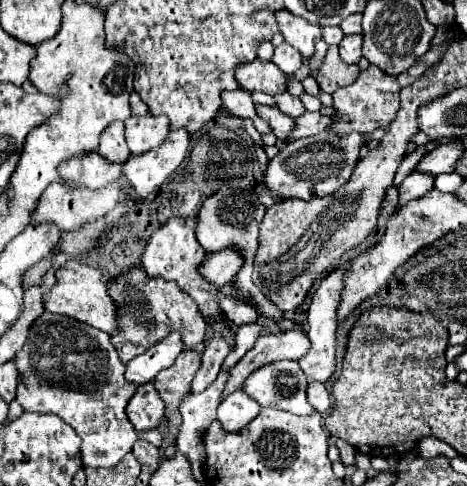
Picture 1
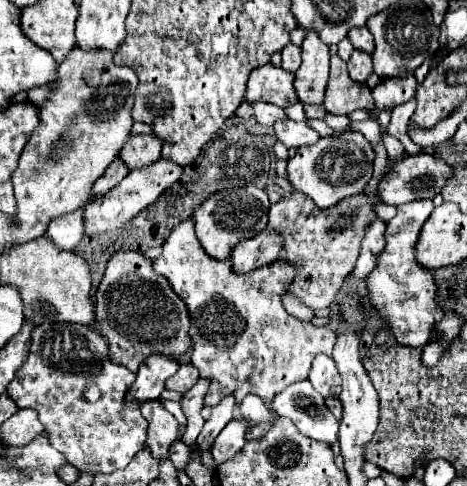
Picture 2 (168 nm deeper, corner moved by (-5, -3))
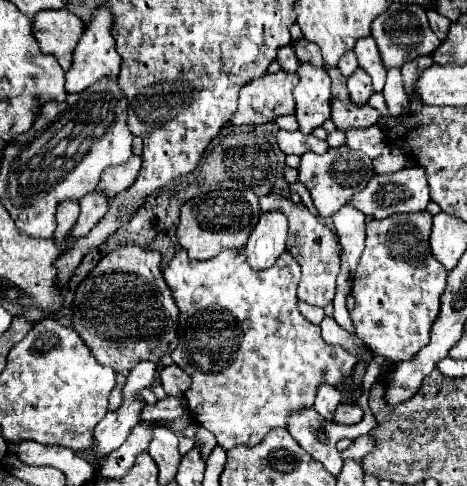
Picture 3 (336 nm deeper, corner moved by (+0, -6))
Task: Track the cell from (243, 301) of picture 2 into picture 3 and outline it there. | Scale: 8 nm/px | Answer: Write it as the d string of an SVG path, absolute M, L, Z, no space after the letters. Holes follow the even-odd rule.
M245 248L223 250L207 262L193 262L181 250L163 268L163 276L179 306L179 338L171 358L191 376L191 386L185 390L189 414L199 426L211 430L225 450L237 444L259 444L273 428L287 428L287 416L313 406L321 382L327 380L337 388L357 364L357 358L343 346L325 344L321 328L299 312L297 284L301 268L287 250L267 270L251 268Z

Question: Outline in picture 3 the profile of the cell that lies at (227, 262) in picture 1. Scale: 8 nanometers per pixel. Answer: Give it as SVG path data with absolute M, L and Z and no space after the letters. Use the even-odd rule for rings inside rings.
M279 210L263 212L257 228L251 232L245 250L253 268L265 270L275 264L277 256L285 250L287 242L287 218Z

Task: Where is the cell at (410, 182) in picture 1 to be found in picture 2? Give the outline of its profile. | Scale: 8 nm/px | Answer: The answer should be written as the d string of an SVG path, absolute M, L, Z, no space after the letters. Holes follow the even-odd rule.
M418 199L398 207L396 217L388 223L386 229L386 247L378 257L378 265L368 275L368 297L372 305L386 319L386 327L392 329L396 341L412 347L422 347L436 323L436 285L432 273L420 267L414 257L414 241L418 239L422 223L426 217L430 217L432 209L432 199Z

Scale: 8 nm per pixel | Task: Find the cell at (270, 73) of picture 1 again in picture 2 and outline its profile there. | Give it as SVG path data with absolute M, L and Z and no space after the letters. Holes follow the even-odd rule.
M264 65L250 73L246 101L266 101L278 107L298 103L294 89L294 75L282 67Z

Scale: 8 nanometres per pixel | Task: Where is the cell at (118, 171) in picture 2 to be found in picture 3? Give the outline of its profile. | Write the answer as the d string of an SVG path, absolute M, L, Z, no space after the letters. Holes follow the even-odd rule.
M91 192L91 194L85 194L79 200L79 204L81 204L81 214L79 214L73 230L69 232L69 236L73 236L73 238L85 236L103 218L103 214L107 212L109 200L105 200L105 196L97 196L97 192Z

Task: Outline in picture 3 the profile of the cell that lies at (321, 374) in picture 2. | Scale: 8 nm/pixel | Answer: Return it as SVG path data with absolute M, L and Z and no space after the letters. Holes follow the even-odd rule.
M321 384L313 408L315 408L327 422L333 422L335 408L339 406L339 400L341 400L341 394L339 394L337 388L329 388L329 384Z

